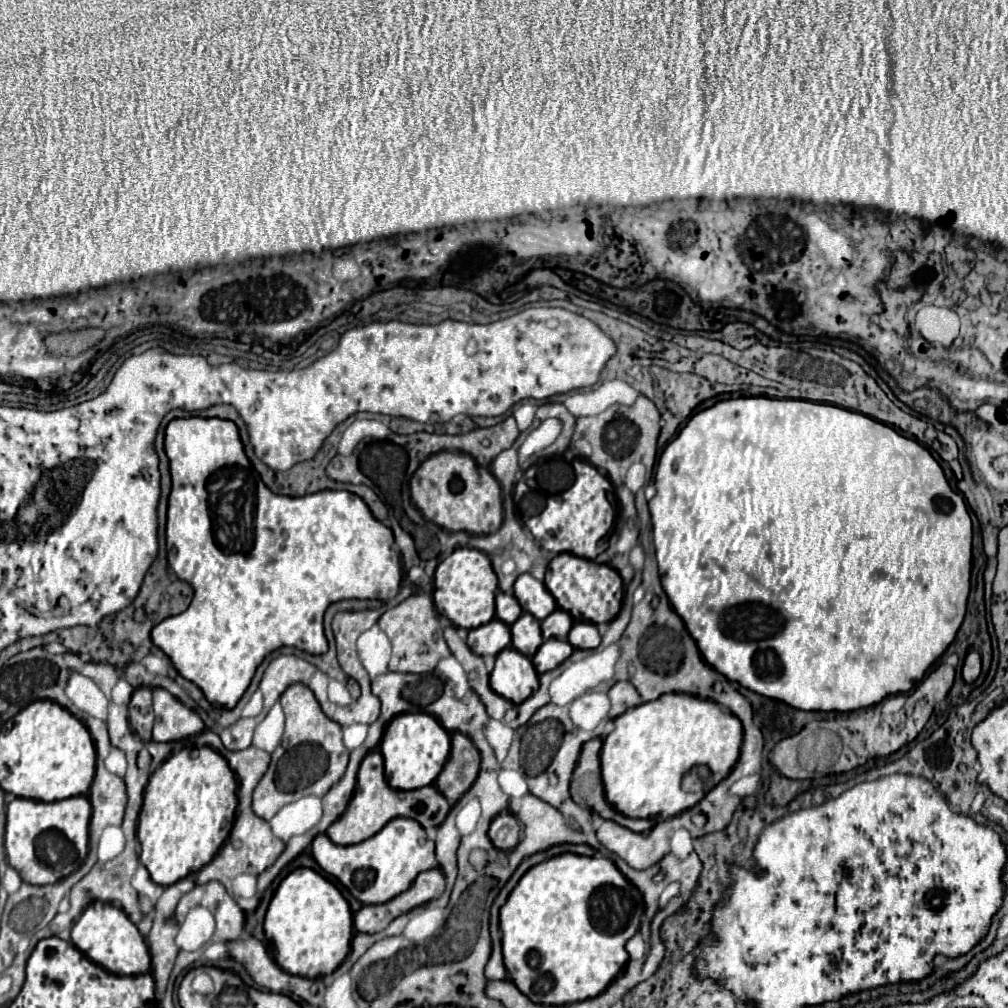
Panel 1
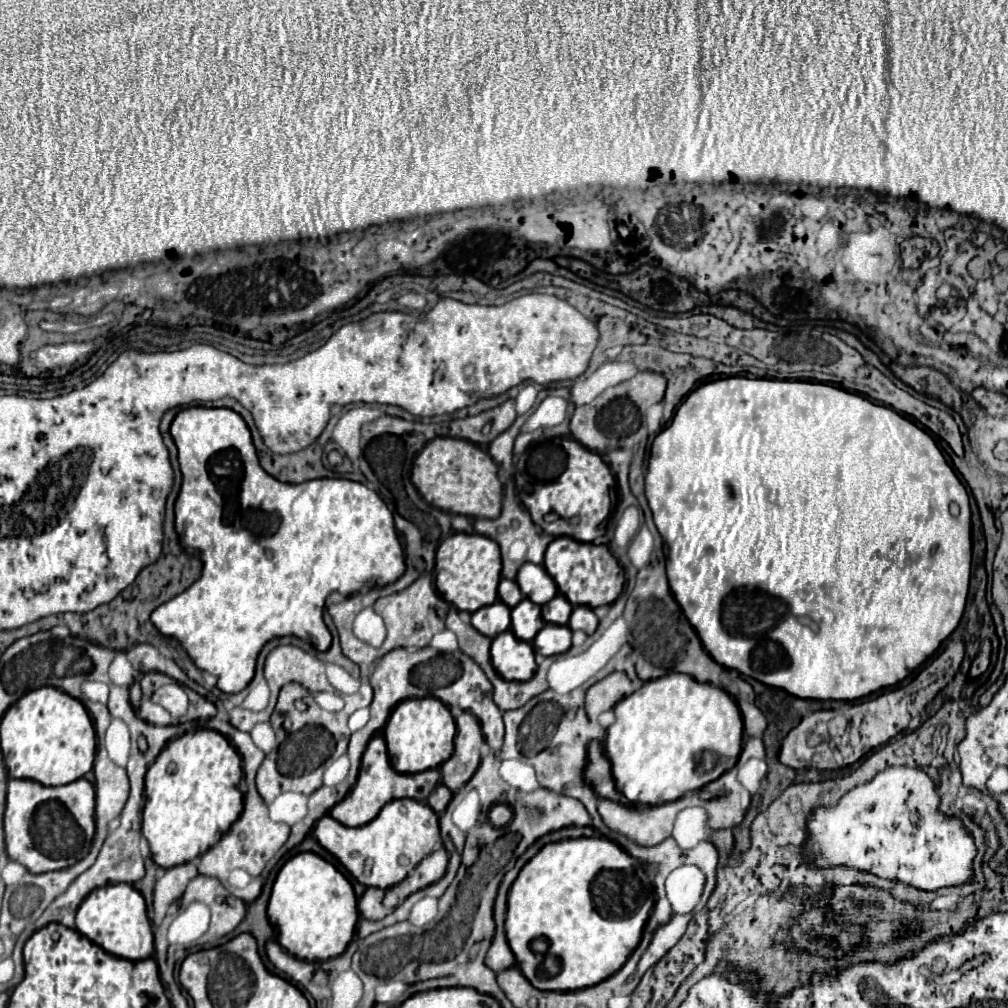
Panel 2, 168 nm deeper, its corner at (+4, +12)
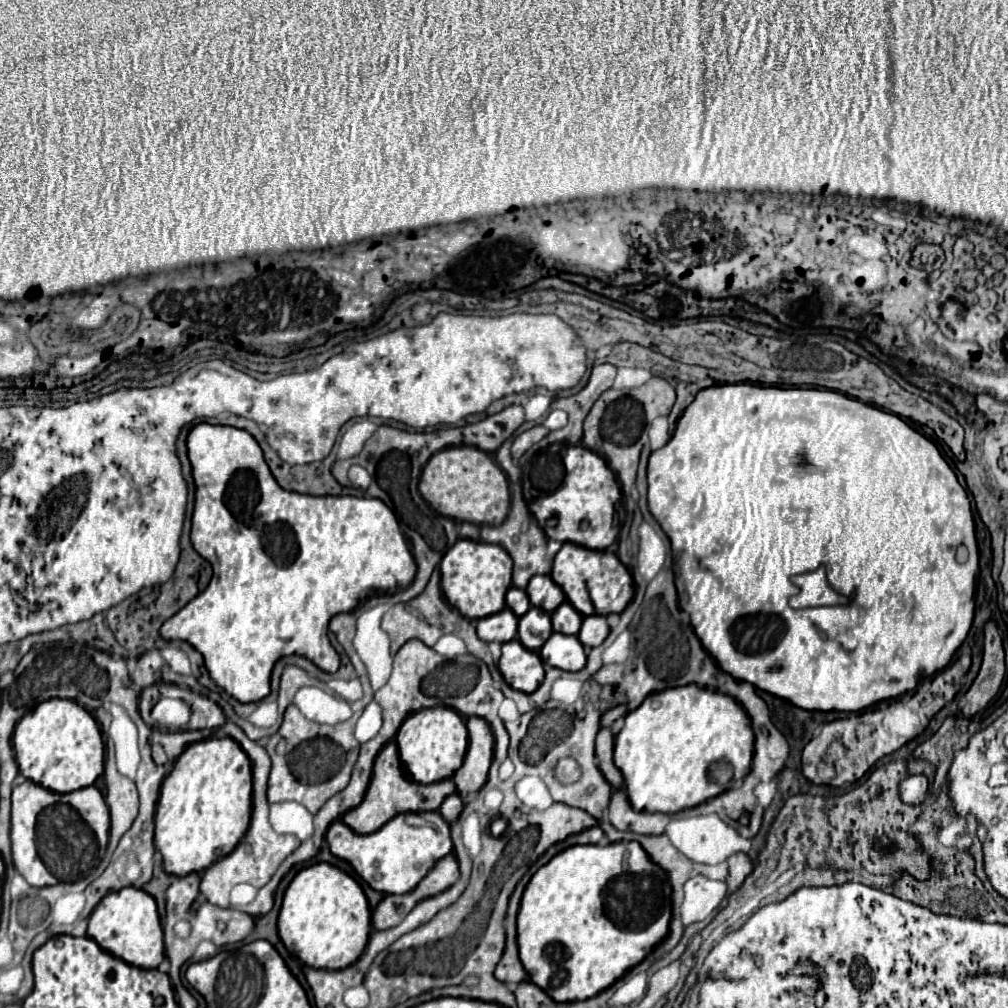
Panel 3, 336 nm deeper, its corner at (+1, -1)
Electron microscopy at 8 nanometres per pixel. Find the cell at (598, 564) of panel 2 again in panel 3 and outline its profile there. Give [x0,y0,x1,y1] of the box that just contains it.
[551,543,633,615]

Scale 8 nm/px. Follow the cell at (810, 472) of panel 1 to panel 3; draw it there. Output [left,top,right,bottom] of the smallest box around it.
[647,383,979,711]

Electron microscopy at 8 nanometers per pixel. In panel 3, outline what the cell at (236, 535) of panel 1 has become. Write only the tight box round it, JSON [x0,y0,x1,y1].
[161,423,415,703]

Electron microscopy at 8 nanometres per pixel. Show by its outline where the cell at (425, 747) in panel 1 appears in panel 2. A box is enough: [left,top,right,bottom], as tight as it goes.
[384,696,456,774]

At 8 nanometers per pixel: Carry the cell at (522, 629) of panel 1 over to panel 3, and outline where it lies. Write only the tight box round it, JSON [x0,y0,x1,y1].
[519,607,551,651]

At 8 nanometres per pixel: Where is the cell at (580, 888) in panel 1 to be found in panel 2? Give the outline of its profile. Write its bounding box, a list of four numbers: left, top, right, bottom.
[506,838,656,990]

